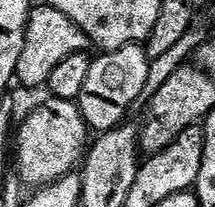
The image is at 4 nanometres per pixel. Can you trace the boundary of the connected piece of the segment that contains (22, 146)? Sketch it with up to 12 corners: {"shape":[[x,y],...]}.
{"shape":[[49,99],[16,134],[17,175],[41,188],[83,161],[75,101]]}

